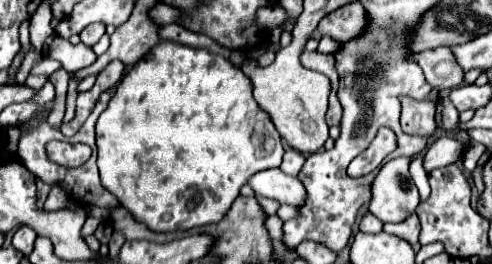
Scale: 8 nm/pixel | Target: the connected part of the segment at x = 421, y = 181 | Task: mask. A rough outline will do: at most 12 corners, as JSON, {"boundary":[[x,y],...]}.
{"boundary":[[422,159],[410,167],[412,179],[420,191],[420,203],[430,195],[428,175]]}

